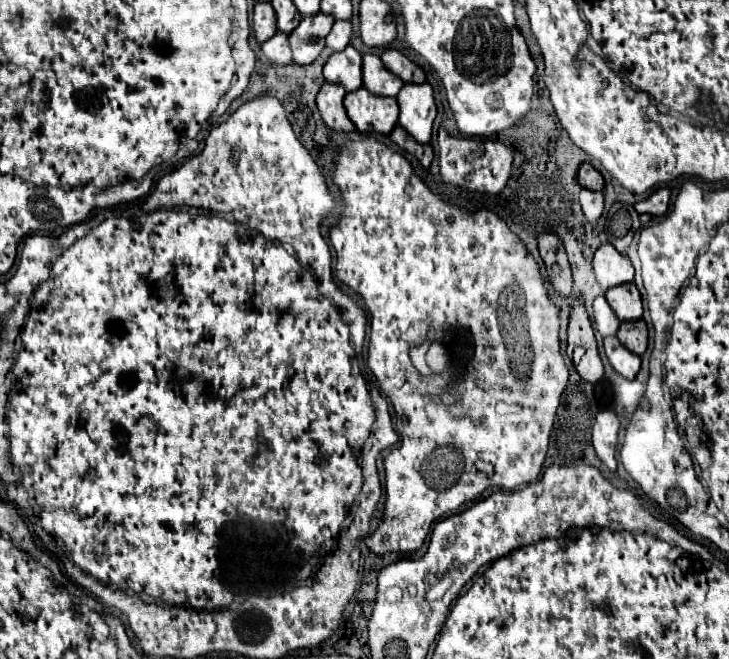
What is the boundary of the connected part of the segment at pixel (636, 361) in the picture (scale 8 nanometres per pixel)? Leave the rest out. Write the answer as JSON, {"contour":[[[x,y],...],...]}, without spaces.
{"contour":[[[617,337],[605,339],[605,355],[611,367],[625,379],[635,379],[635,375],[639,373],[639,365],[641,365],[639,355],[627,351],[627,347],[623,347]]]}

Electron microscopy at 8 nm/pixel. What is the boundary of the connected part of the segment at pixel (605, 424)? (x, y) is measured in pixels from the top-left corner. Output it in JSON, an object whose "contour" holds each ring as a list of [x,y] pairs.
{"contour":[[[599,411],[593,425],[593,447],[599,459],[611,469],[617,469],[615,461],[615,447],[617,447],[617,433],[619,433],[619,419],[615,411]]]}

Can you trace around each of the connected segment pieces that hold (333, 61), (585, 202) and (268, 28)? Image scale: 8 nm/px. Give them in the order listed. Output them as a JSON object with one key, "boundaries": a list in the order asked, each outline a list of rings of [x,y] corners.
{"boundaries":[[[[347,45],[343,51],[333,53],[325,67],[323,77],[331,83],[341,83],[347,91],[355,91],[361,87],[361,53]]],[[[581,189],[579,203],[581,203],[583,213],[589,221],[597,221],[601,217],[601,213],[603,213],[603,193],[601,191]]],[[[255,3],[253,9],[253,29],[259,43],[271,39],[277,33],[277,19],[271,3]]]]}

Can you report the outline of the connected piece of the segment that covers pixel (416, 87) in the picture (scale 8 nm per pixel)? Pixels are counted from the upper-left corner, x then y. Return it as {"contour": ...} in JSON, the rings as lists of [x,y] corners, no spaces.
{"contour":[[[405,83],[397,95],[397,101],[399,101],[399,123],[419,143],[427,143],[437,115],[431,85]]]}

